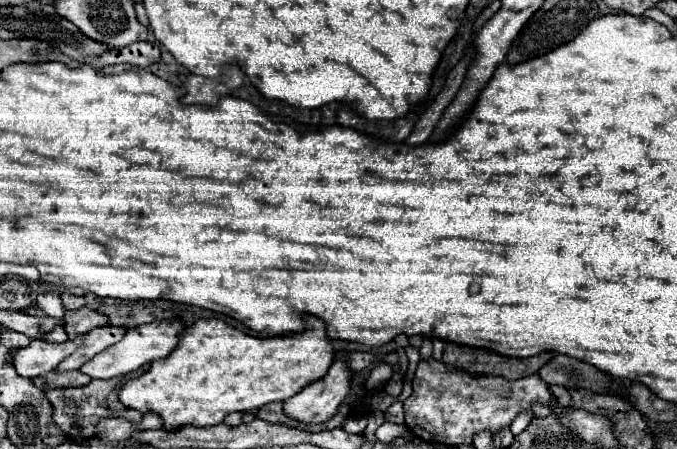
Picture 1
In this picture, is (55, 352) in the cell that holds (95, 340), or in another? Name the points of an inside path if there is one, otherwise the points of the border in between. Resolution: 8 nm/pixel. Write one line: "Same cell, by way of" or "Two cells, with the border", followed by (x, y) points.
Two cells, with the border (57, 370), (58, 365), (61, 365), (62, 361), (66, 360), (66, 357), (69, 357), (78, 347), (82, 346), (85, 335)

